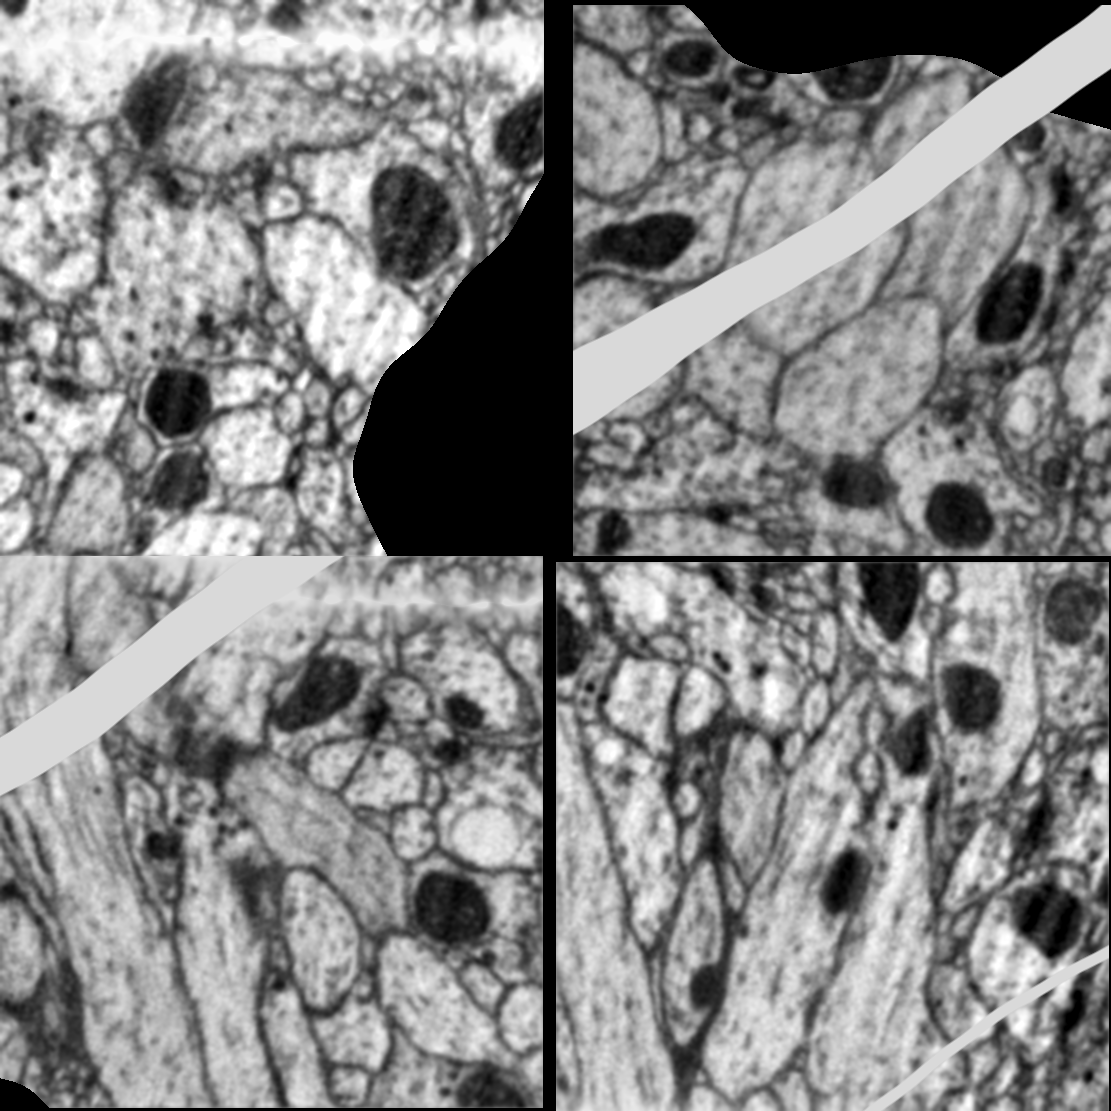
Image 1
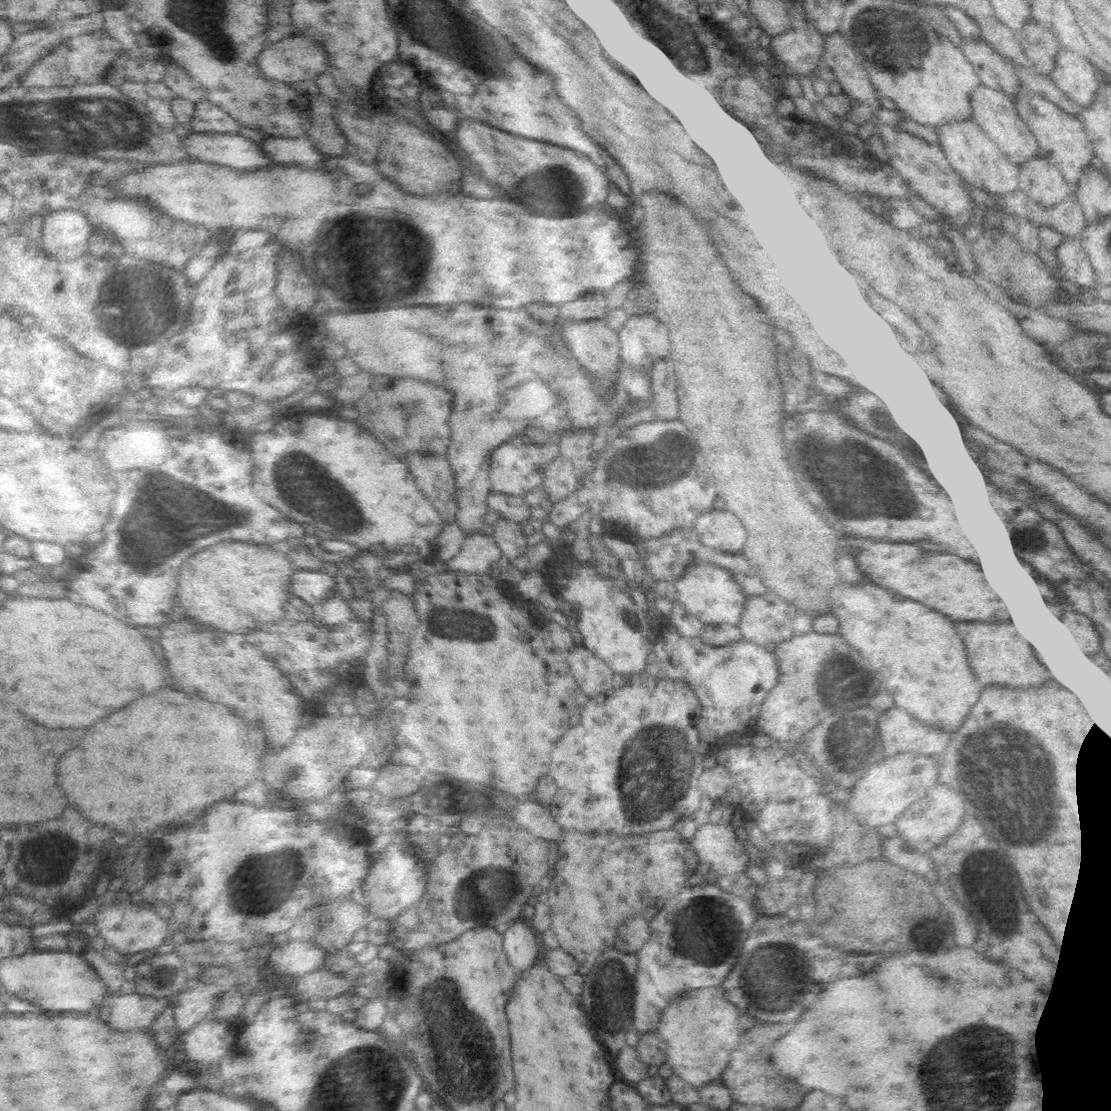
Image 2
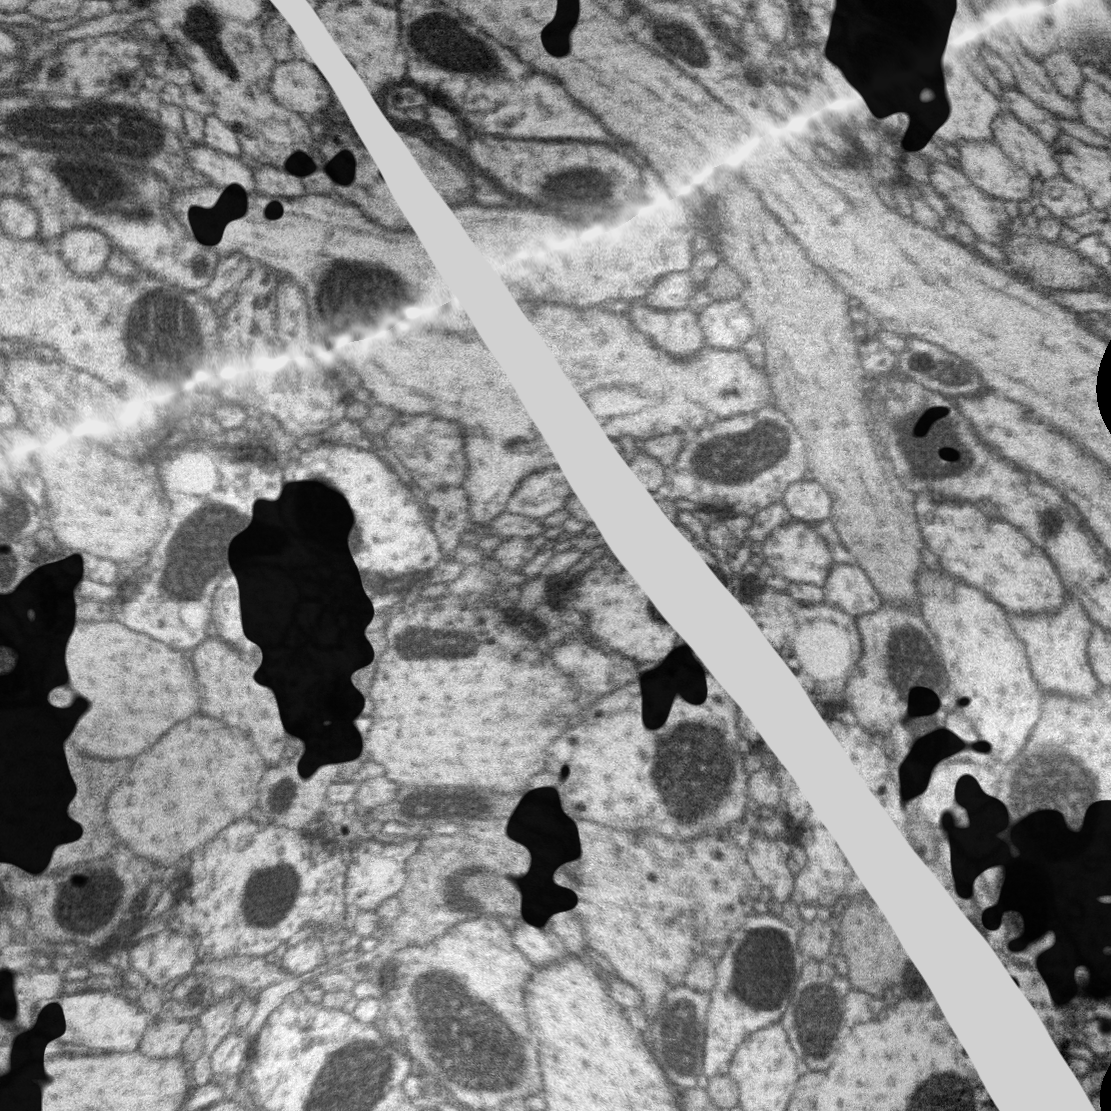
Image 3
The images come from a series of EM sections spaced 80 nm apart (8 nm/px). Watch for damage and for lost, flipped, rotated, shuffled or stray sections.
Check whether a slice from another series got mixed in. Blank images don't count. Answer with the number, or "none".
none

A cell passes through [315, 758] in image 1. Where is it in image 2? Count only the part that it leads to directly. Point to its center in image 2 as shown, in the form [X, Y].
[721, 530]

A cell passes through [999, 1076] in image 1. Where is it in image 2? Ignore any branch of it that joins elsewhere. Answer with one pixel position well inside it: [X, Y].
[518, 510]

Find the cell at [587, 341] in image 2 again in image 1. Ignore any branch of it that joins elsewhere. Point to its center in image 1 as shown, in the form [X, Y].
[792, 1089]

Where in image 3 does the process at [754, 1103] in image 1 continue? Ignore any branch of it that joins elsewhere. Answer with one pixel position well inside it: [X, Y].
[675, 292]

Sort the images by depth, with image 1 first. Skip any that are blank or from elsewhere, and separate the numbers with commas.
1, 3, 2

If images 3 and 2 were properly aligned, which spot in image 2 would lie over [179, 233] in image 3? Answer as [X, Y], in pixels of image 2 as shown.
[161, 212]

